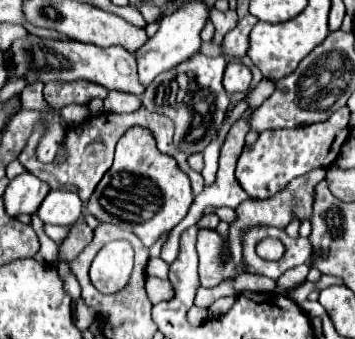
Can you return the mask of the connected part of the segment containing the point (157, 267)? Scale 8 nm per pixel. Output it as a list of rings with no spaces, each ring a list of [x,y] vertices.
[[[161,257],[153,258],[148,262],[147,274],[148,276],[155,276],[161,279],[168,278],[169,265],[161,259]]]

